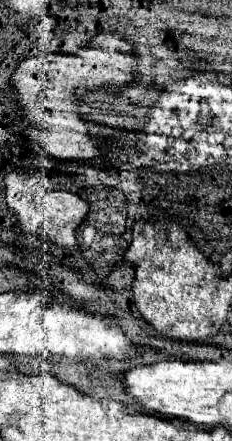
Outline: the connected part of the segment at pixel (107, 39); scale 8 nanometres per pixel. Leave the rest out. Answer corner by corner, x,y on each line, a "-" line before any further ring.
111,32
99,34
99,36
95,38
95,42
97,42
99,46
103,46
103,48
119,50
119,52
123,52
123,54
127,54
127,56
131,56
131,54
135,52
135,48
133,48
127,40
123,40
119,34
111,34

